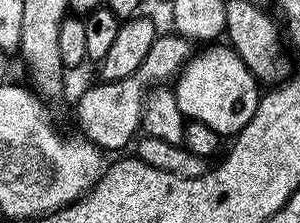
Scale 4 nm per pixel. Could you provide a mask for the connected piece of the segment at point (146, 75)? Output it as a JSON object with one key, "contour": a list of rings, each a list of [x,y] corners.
{"contour":[[[177,33],[159,34],[154,40],[152,49],[148,49],[148,57],[127,79],[117,79],[111,83],[98,81],[95,87],[90,87],[78,99],[78,127],[89,143],[103,152],[118,151],[135,142],[139,134],[144,104],[148,92],[159,86],[166,85],[185,67],[192,54],[192,43]]]}

